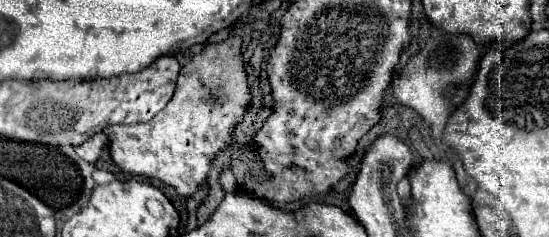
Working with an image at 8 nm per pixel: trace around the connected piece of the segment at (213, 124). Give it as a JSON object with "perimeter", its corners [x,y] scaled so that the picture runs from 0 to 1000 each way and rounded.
{"perimeter":[[[419,152],[404,177],[375,186],[364,228],[353,228],[328,295],[313,422],[273,515],[193,532],[189,565],[200,591],[208,692],[226,726],[291,759],[335,835],[346,835],[375,785],[393,650],[423,624],[426,549],[459,430],[437,186],[437,152]]]}

